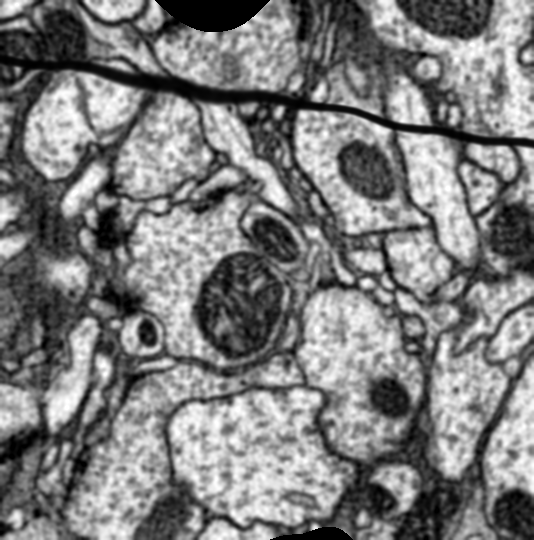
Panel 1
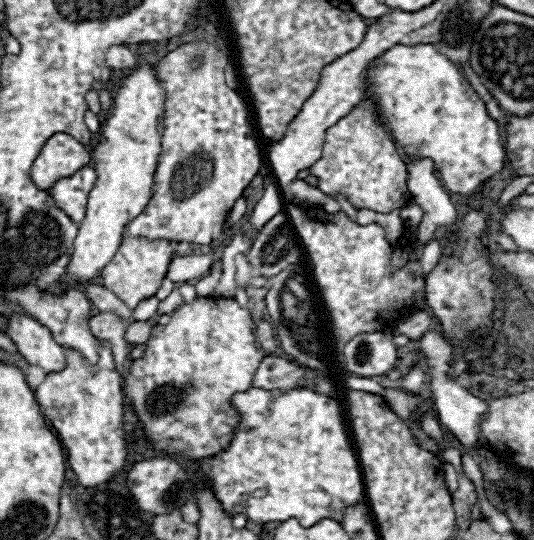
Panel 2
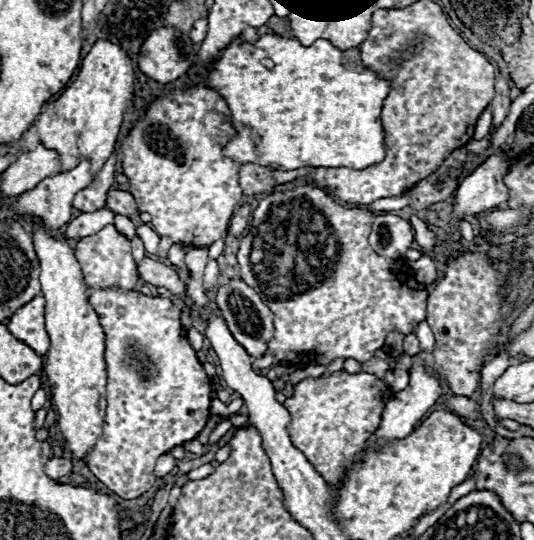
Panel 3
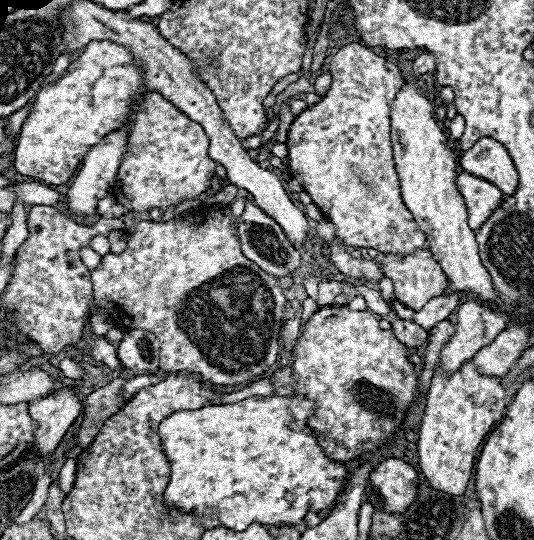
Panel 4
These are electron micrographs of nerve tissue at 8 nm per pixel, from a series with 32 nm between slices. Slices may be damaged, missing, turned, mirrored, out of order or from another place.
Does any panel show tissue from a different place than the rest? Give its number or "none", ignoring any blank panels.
none

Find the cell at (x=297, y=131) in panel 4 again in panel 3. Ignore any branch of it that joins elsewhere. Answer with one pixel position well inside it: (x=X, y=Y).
(x=158, y=394)

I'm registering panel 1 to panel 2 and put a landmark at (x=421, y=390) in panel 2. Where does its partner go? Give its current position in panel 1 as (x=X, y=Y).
(x=98, y=377)

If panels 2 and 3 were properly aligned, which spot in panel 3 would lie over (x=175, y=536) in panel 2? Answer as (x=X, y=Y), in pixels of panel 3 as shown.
(x=190, y=5)

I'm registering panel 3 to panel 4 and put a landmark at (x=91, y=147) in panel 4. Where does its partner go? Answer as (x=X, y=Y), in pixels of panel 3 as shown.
(x=402, y=443)

